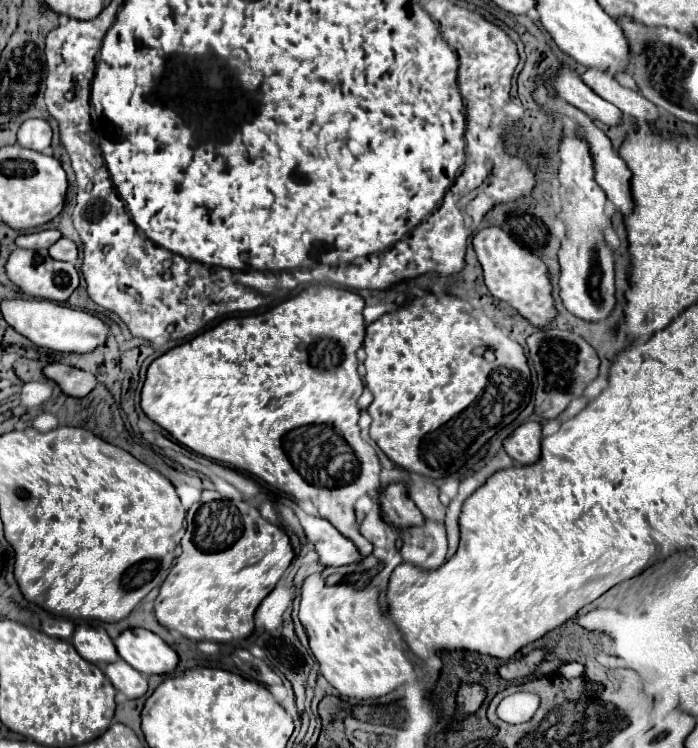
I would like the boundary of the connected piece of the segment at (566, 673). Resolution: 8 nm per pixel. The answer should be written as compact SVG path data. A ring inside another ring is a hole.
M569 662L560 667L558 673L560 676L566 679L572 679L578 676L582 676L585 667L579 662Z

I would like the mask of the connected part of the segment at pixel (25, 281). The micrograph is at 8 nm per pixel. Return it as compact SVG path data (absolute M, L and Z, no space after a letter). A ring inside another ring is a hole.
M40 230L40 232L18 236L16 246L18 248L10 254L10 258L6 262L6 274L8 274L10 282L30 298L66 302L70 298L70 294L78 288L78 272L76 272L74 264L70 264L78 256L76 244L68 238L62 238L62 234L58 230ZM20 248L28 248L28 250L20 250ZM40 248L48 248L48 252L54 260L48 256L46 250L40 250ZM56 260L64 260L64 262L56 262Z

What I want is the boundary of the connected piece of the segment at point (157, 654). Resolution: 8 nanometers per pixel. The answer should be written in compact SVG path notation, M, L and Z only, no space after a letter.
M144 628L124 630L114 644L118 654L142 674L170 674L178 664L178 654L160 636Z

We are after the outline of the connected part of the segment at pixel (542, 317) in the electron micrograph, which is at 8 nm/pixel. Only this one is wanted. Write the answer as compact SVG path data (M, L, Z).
M500 228L480 230L474 236L472 244L478 254L478 260L482 262L484 283L492 292L492 296L508 302L512 308L516 308L520 314L524 314L534 326L546 326L556 316L556 310L552 304L552 294L550 294L552 286L548 270L544 268L544 262L538 260L538 256L532 256L532 252L518 246Z

